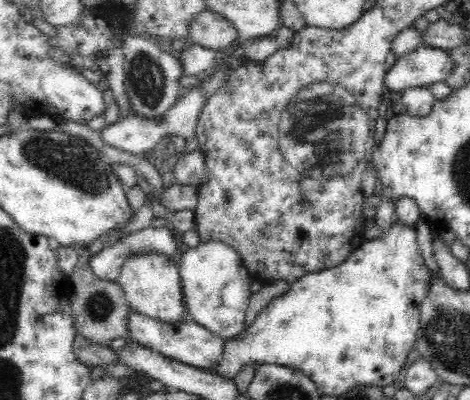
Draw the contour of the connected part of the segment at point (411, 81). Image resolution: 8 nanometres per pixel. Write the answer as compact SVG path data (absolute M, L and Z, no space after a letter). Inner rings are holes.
M420 44L415 50L407 51L407 54L397 57L384 77L385 88L389 92L395 92L398 98L406 88L429 87L435 82L443 81L449 72L451 72L451 57L444 50Z

